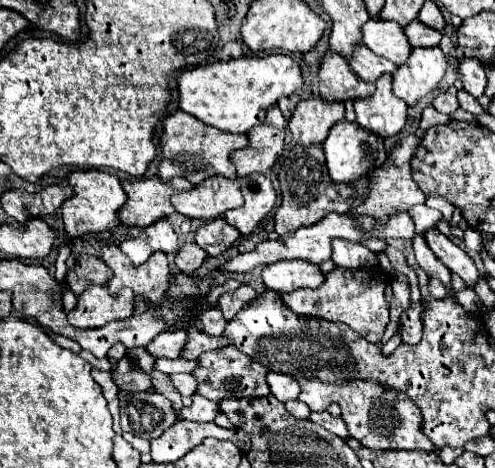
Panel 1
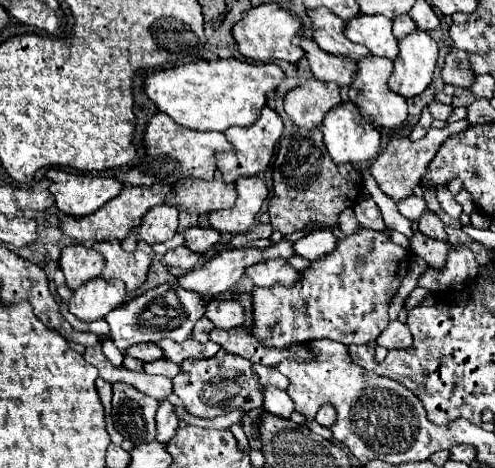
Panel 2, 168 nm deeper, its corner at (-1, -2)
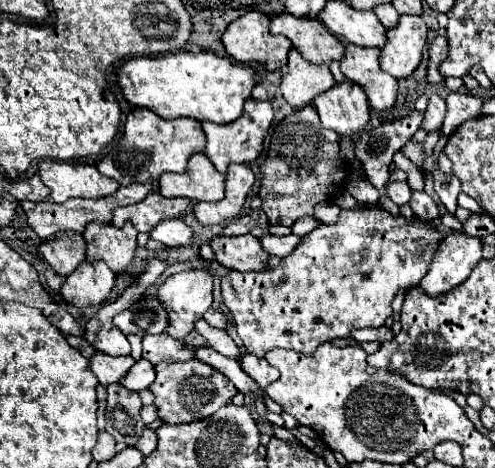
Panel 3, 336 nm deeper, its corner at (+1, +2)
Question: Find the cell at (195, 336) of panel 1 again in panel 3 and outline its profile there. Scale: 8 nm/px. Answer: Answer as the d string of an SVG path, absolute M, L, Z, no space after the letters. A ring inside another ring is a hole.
M145 334L143 336L143 354L145 360L149 360L151 364L159 364L159 362L179 362L179 360L189 360L193 358L193 354L189 354L183 348L183 342L173 342L173 338L169 338L169 334Z

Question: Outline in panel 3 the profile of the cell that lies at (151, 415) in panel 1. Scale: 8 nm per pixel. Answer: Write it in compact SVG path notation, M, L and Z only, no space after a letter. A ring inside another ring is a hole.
M109 384L107 390L109 390L109 398L107 398L107 410L105 410L105 420L107 420L105 430L117 442L135 446L145 426L139 416L139 408L143 406L141 398L137 392L125 390L119 384Z

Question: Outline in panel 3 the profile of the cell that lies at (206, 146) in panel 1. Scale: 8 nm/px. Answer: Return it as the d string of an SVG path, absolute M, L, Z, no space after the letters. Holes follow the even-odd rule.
M133 108L125 120L123 136L115 148L109 148L101 160L97 160L97 170L109 178L115 178L119 184L143 182L157 188L157 180L163 172L181 172L185 170L185 162L189 154L203 152L205 134L201 130L201 122L193 122L193 118L175 118L163 120L157 118L151 110Z

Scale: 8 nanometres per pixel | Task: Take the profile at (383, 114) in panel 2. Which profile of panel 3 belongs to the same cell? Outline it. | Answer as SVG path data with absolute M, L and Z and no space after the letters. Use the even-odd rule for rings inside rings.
M345 44L345 56L341 60L341 72L357 82L375 110L387 110L397 98L397 80L385 74L379 66L379 48L363 48L357 44Z

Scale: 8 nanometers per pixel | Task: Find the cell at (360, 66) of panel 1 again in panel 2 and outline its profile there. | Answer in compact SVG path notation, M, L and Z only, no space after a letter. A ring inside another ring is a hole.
M323 8L307 10L307 14L313 18L313 24L315 24L313 40L319 44L321 50L325 50L325 52L329 52L333 56L349 58L353 62L359 62L361 58L371 56L371 52L365 46L353 44L345 36L345 22L339 20L329 10L323 10Z

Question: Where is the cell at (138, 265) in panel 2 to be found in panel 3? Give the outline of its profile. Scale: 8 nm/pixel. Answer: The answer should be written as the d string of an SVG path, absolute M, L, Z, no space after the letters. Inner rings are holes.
M91 222L83 230L85 238L85 256L89 262L101 258L107 262L115 274L121 274L123 268L133 260L137 248L137 230L131 222L125 222L123 228L113 224Z

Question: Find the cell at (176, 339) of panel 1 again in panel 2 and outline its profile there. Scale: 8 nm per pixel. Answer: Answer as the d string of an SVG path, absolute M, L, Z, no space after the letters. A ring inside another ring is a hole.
M145 342L145 344L135 344L127 350L129 356L133 358L139 358L143 362L153 362L153 360L159 360L163 358L163 350L159 350L159 346L151 344L151 342Z

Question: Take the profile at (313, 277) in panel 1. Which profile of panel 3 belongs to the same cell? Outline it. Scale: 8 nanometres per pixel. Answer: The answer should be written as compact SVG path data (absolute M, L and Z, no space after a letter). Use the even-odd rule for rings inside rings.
M251 234L231 236L231 238L217 236L209 244L215 254L215 260L229 270L239 270L239 272L261 270L261 268L265 268L265 262L269 258L269 254L265 254L261 242Z

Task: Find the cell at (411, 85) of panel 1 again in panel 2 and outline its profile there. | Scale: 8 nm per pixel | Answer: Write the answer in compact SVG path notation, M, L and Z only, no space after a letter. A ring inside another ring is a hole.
M423 30L399 40L399 58L389 80L389 88L403 98L419 96L433 78L439 46Z

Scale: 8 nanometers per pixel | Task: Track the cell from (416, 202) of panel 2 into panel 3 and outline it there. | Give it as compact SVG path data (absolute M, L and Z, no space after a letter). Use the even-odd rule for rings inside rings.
M389 182L387 186L387 192L389 192L389 198L395 202L395 204L407 204L409 198L411 198L411 188L407 182Z

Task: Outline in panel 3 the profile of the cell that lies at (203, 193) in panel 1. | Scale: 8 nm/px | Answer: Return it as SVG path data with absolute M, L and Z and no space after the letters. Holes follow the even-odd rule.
M193 154L181 174L161 174L159 194L165 198L185 196L193 202L217 202L225 194L225 178L217 174L215 166L205 154Z

